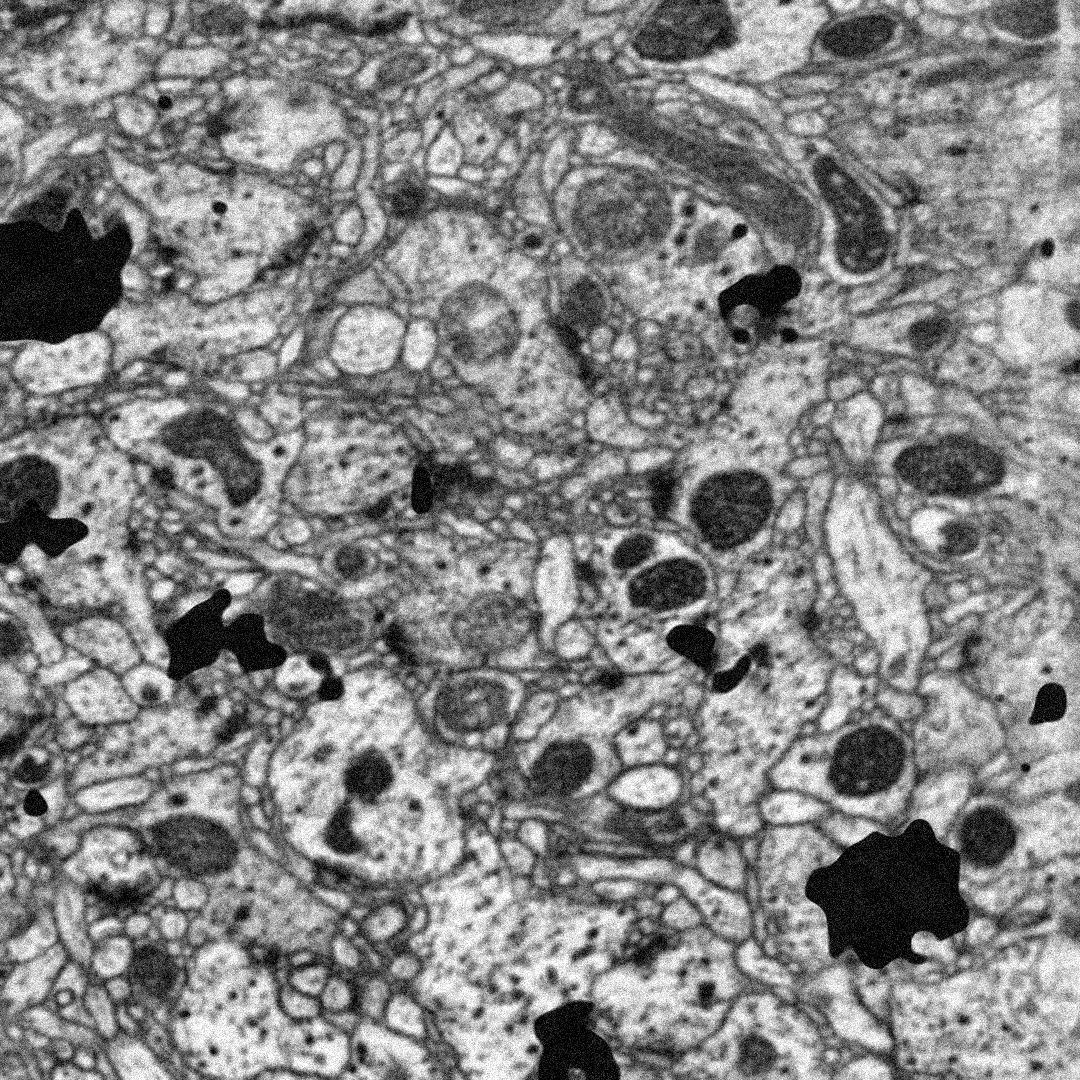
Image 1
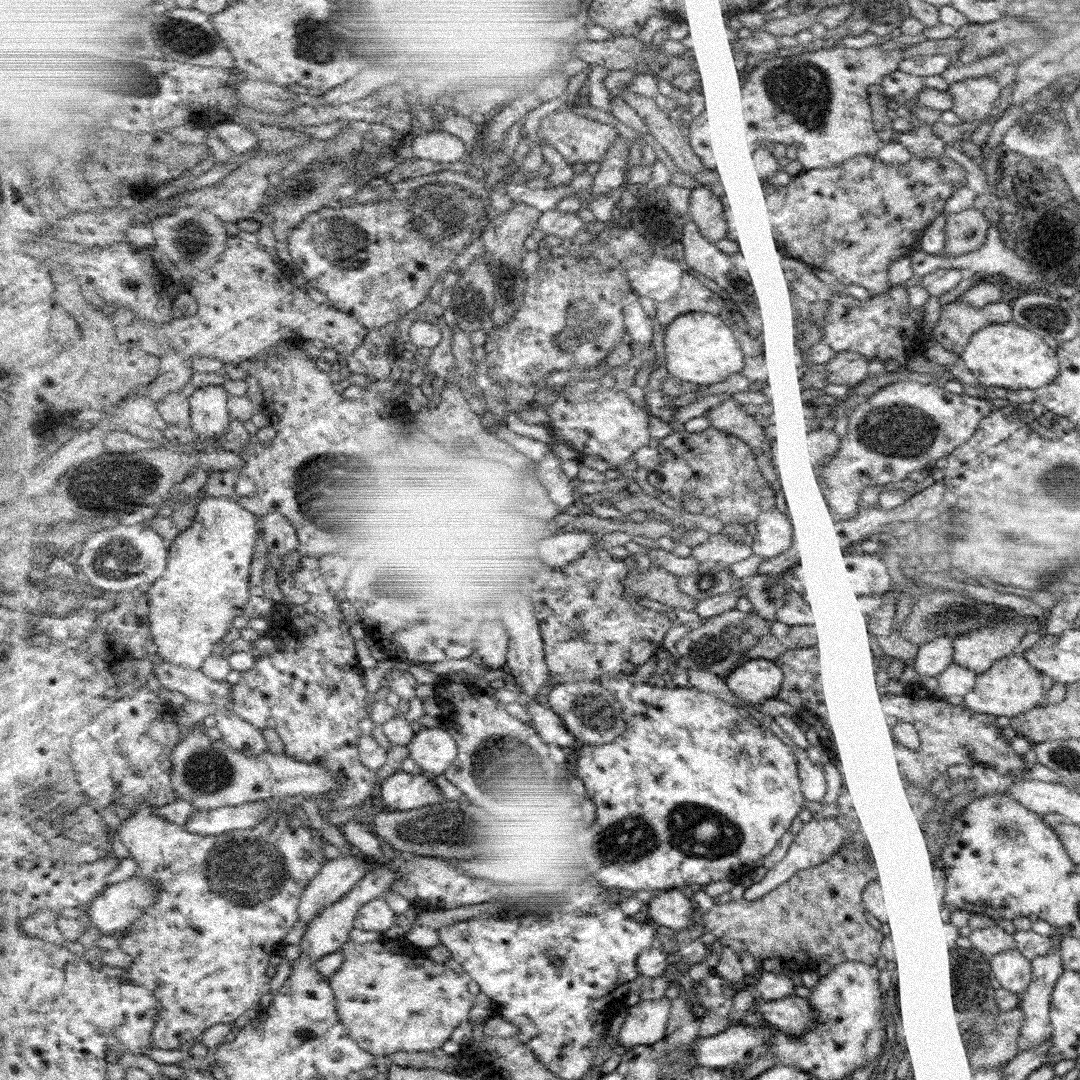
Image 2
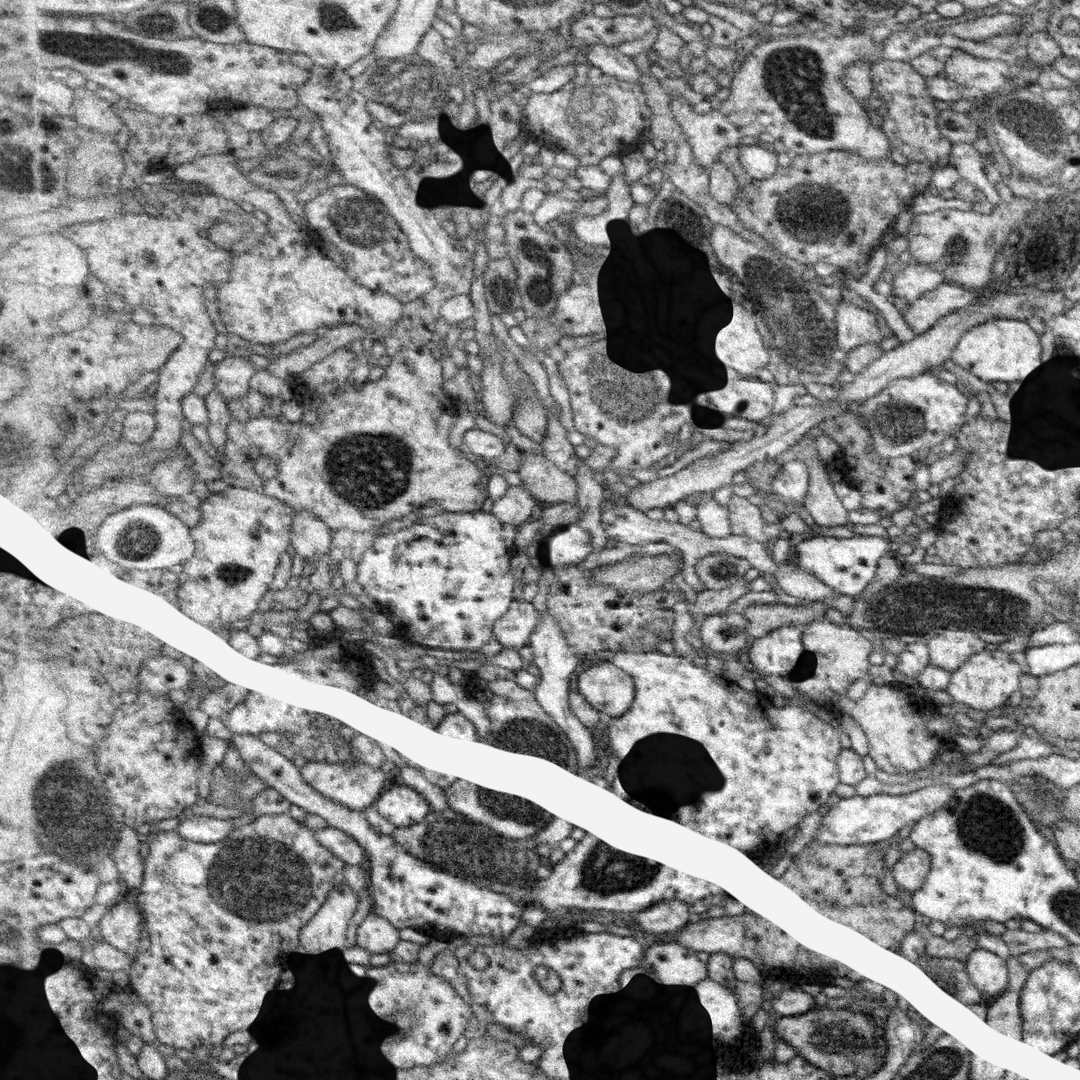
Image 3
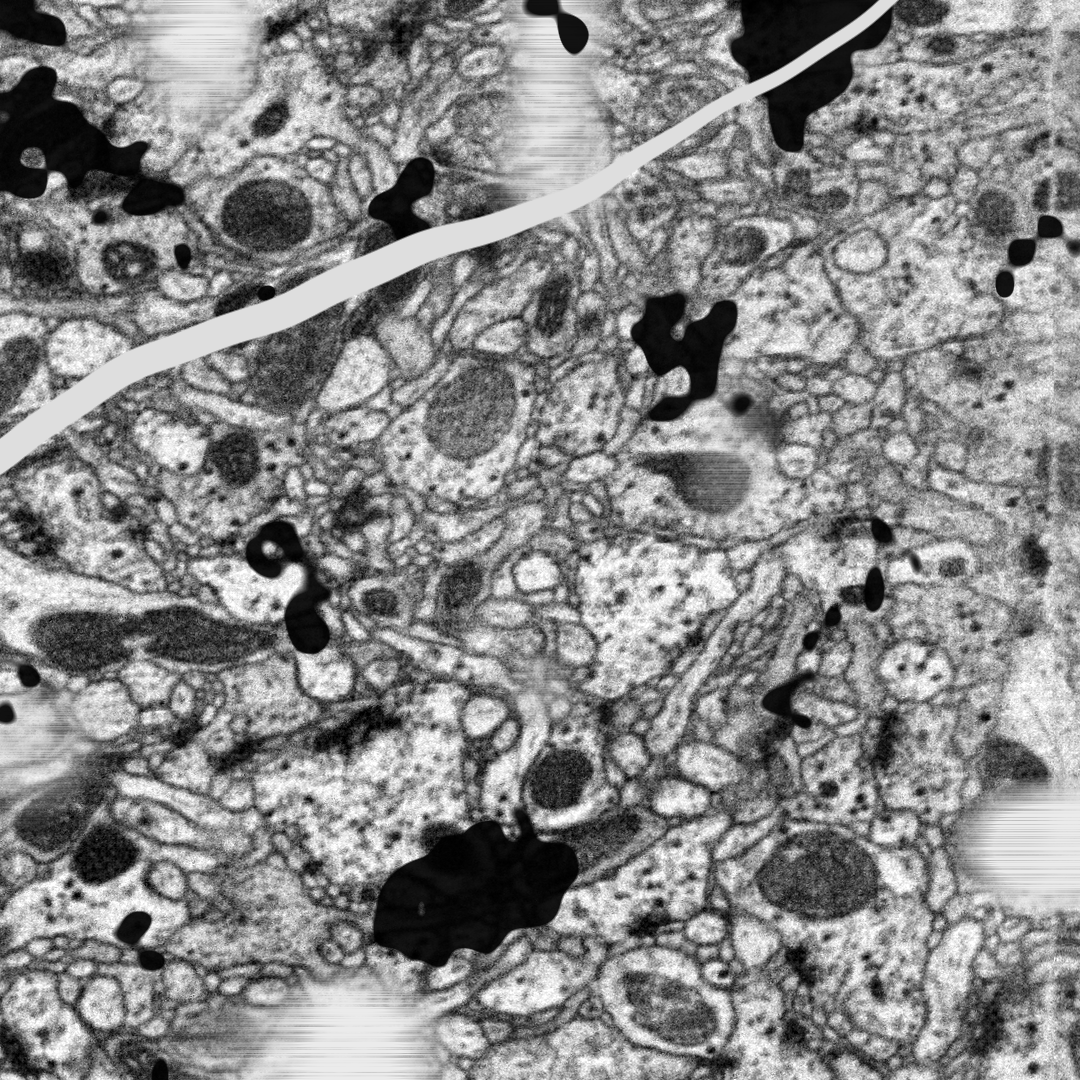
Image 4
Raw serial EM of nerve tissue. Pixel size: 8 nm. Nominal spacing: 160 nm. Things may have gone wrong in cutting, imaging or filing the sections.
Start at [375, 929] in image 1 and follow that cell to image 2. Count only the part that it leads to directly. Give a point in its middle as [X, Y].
[672, 909]

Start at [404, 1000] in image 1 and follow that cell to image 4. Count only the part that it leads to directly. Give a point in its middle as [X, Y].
[458, 1035]

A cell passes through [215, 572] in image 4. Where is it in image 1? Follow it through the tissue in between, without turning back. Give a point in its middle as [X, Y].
[235, 584]

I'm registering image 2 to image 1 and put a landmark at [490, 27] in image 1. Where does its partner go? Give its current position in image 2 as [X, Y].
[571, 24]

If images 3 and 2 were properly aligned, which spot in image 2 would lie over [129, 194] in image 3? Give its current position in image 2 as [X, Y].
[100, 214]

